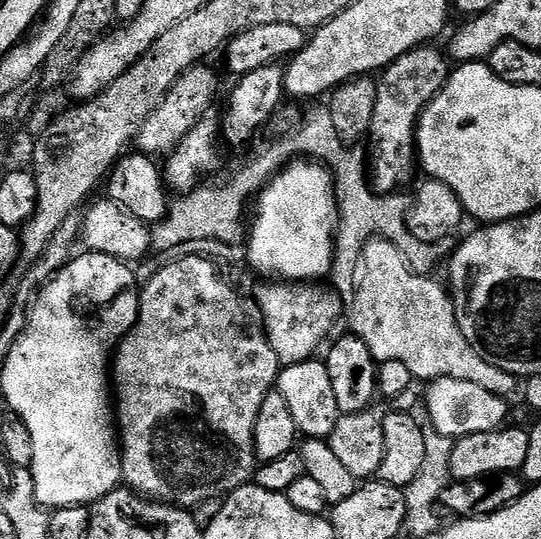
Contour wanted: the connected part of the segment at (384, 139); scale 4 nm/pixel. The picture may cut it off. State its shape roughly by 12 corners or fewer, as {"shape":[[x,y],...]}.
{"shape":[[435,46],[377,80],[369,183],[395,194],[417,172],[415,130],[453,68]]}

